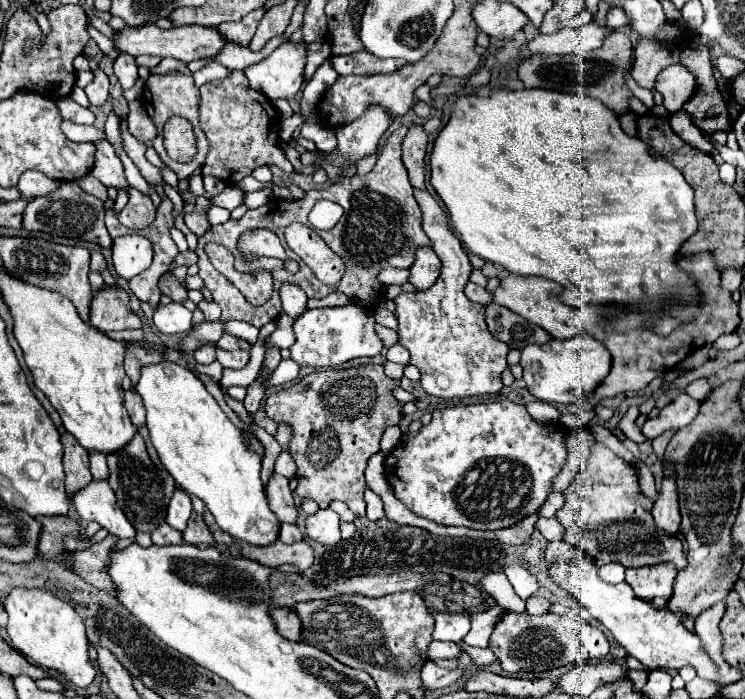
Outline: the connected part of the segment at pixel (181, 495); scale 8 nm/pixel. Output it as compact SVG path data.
M176 487L170 503L168 503L168 515L166 515L166 523L178 531L184 531L186 529L186 523L188 523L188 517L192 513L192 501L190 501L190 495L184 493L182 489Z

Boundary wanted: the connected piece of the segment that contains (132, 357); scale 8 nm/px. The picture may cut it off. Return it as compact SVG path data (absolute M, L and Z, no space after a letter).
M130 347L128 353L126 353L124 369L126 369L126 375L130 377L132 385L138 383L138 377L140 377L140 369L142 369L142 367L160 363L162 359L164 359L164 357L162 357L160 353L146 353L142 347Z

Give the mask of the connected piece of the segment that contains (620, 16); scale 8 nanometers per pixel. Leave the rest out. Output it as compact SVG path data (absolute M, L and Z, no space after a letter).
M610 9L606 17L610 29L618 29L618 27L628 25L628 17L626 17L626 13L622 9Z

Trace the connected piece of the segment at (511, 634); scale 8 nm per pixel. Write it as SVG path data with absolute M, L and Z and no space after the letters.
M506 611L502 619L496 623L490 635L490 649L498 657L502 669L506 673L520 673L520 671L548 671L554 667L570 665L576 661L586 659L600 659L608 653L608 639L590 623L566 615L530 615L530 613L510 613Z

